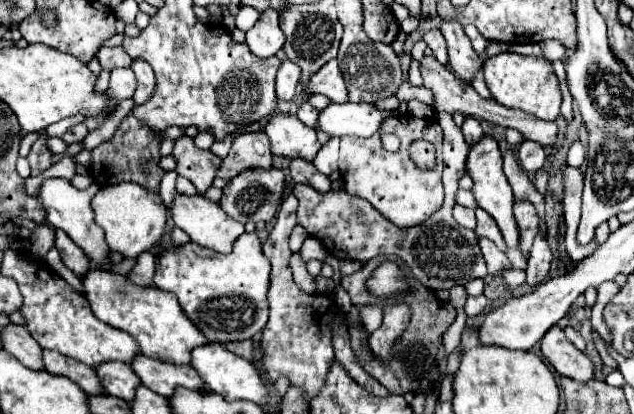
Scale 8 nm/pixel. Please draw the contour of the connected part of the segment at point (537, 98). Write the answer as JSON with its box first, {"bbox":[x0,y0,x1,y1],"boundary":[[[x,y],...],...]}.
{"bbox":[483,51,563,121],"boundary":[[[505,51],[485,61],[483,73],[485,73],[487,87],[499,105],[521,109],[543,121],[555,121],[559,117],[559,107],[563,97],[551,61],[547,61],[545,57],[523,57]]]}

